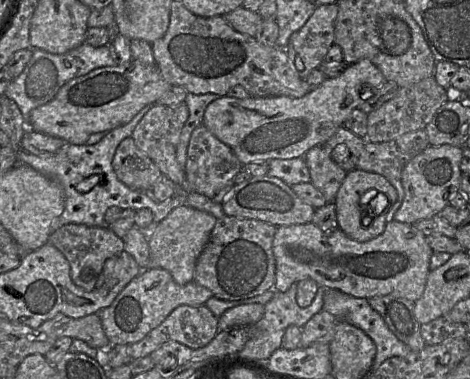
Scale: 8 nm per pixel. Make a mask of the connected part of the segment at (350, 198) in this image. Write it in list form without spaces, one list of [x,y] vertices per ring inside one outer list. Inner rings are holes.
[[[355,168],[347,172],[333,202],[335,205],[338,228],[353,240],[358,242],[370,241],[383,233],[387,224],[388,213],[396,201],[397,192],[386,178],[377,173]],[[368,190],[377,190],[379,193],[383,193],[388,198],[389,207],[381,214],[372,216],[372,221],[367,225],[366,221],[363,220],[361,216],[362,211],[365,211],[367,206],[371,205],[372,197],[370,193],[367,198],[365,196]],[[366,200],[370,203],[367,204]]]

